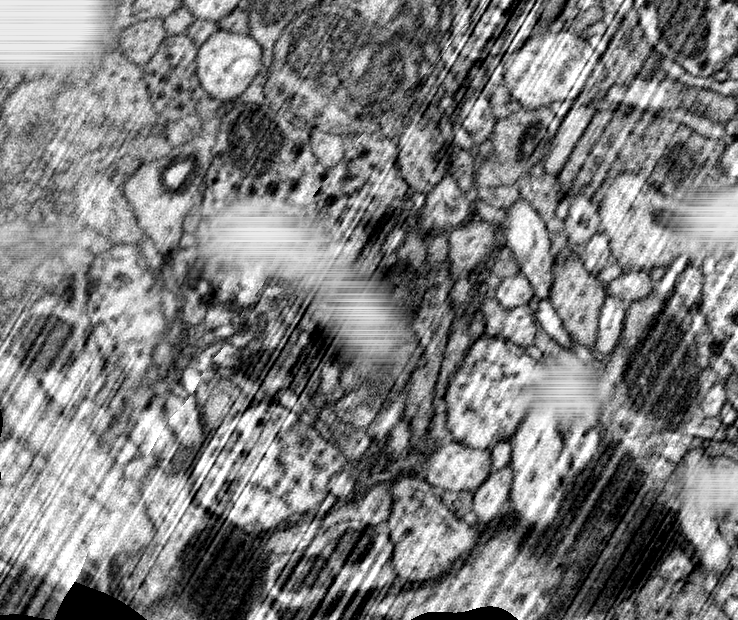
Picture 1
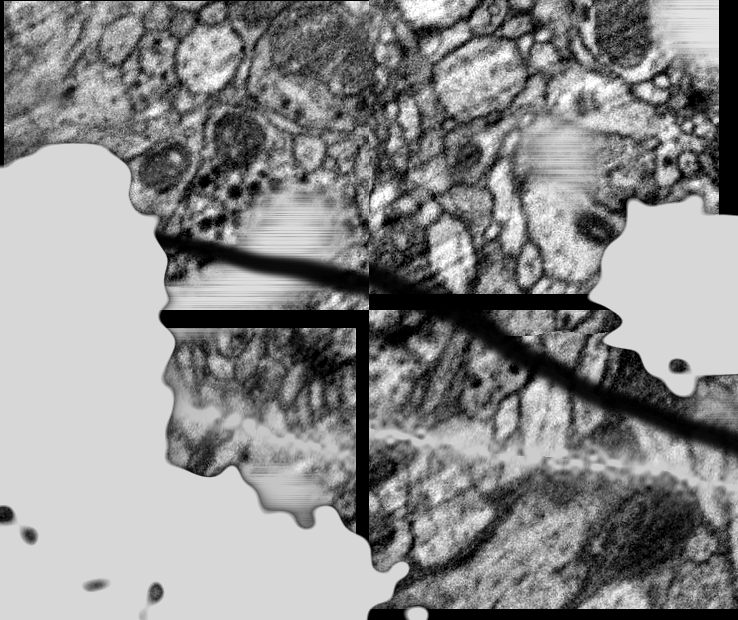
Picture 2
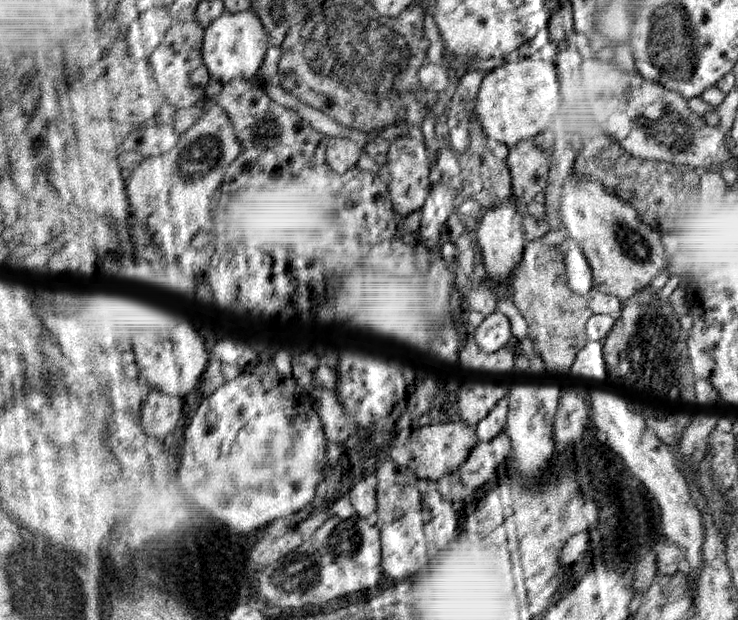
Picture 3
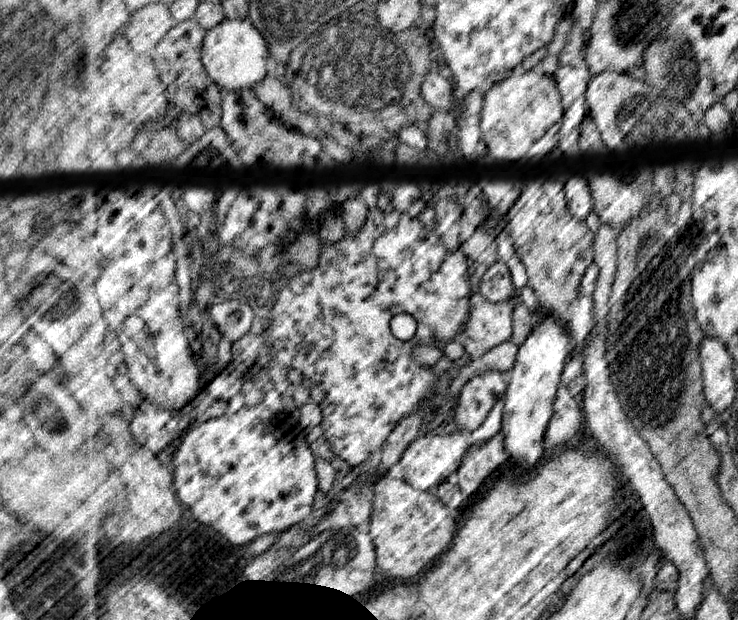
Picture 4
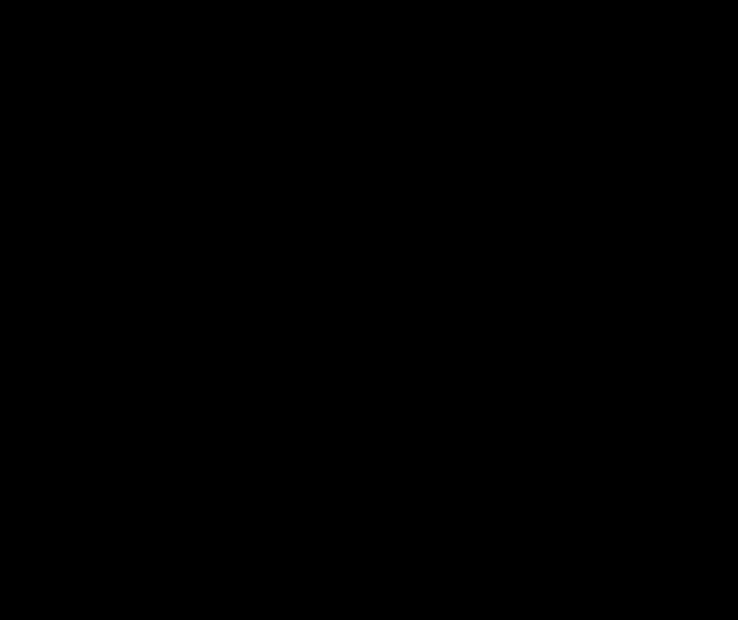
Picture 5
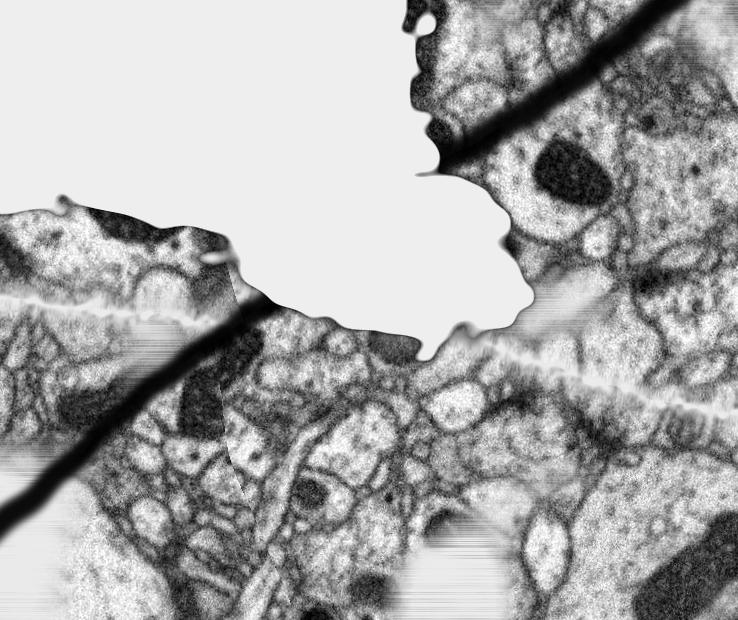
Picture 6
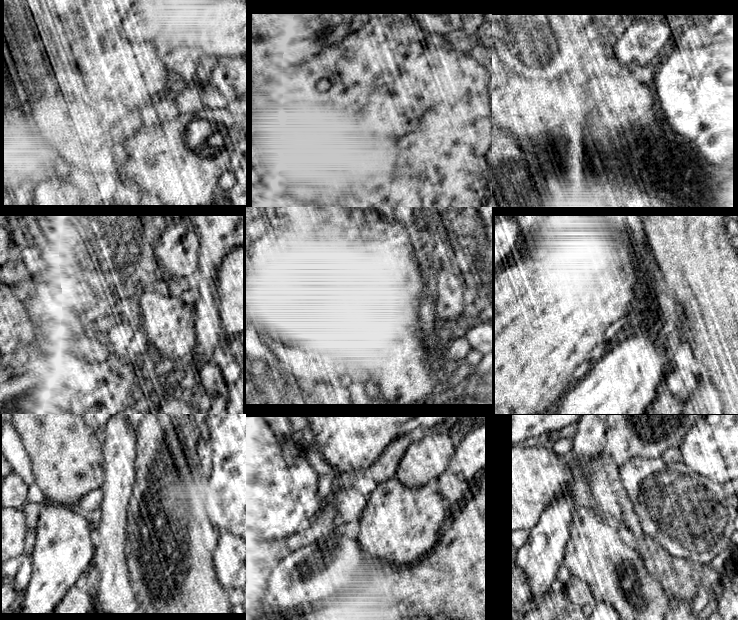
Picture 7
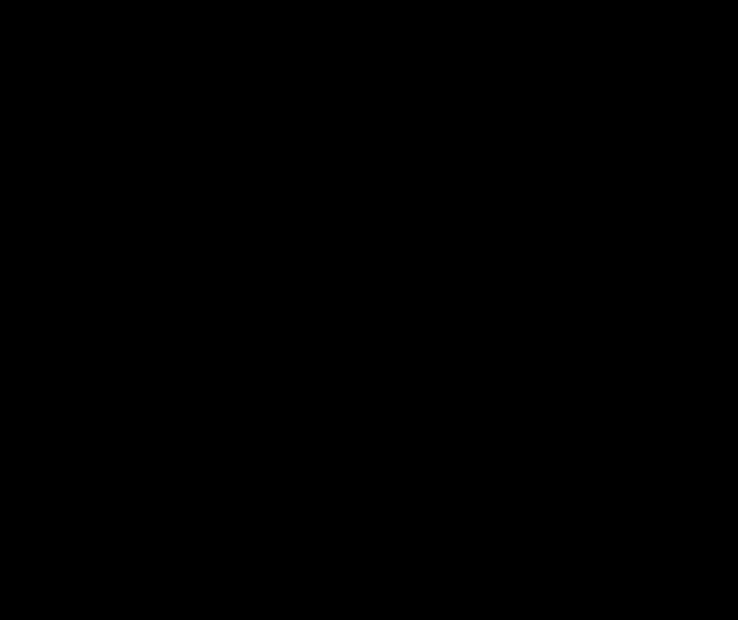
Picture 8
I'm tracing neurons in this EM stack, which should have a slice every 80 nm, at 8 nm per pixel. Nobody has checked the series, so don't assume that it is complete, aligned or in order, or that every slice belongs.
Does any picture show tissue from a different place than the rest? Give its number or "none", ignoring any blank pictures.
6

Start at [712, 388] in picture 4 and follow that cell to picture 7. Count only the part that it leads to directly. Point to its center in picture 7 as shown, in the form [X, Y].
[232, 552]

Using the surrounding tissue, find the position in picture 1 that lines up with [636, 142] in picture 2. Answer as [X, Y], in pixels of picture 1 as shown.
[700, 132]

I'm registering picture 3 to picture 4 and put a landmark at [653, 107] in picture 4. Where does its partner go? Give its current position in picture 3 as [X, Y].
[649, 88]

